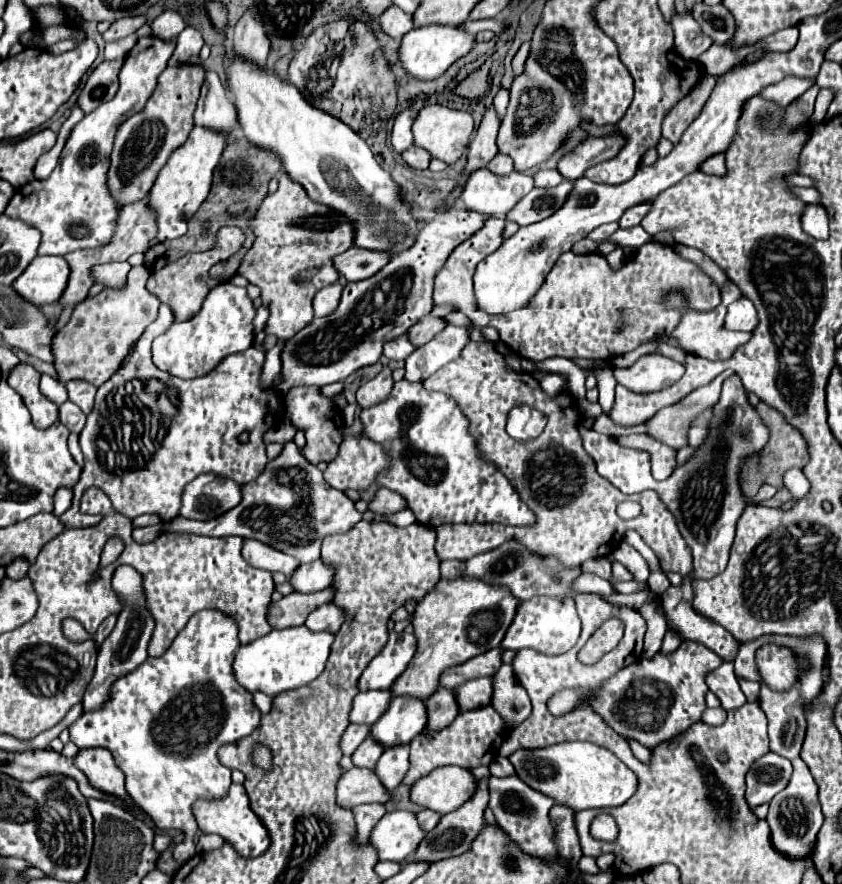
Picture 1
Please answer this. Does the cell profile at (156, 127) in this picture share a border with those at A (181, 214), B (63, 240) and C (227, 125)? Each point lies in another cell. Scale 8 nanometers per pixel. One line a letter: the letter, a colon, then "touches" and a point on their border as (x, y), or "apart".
A: touches (168, 159)
B: touches (116, 133)
C: touches (198, 98)

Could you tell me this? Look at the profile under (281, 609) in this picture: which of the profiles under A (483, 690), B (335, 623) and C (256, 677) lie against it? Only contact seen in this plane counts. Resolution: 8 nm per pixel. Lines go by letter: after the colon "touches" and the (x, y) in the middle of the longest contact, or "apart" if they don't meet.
A: apart
B: touches (316, 608)
C: touches (289, 626)

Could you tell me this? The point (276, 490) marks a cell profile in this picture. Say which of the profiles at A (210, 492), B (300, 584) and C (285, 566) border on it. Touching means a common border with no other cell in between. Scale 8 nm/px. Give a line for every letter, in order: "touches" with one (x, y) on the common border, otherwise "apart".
A: touches (217, 516)
B: touches (309, 562)
C: touches (274, 548)

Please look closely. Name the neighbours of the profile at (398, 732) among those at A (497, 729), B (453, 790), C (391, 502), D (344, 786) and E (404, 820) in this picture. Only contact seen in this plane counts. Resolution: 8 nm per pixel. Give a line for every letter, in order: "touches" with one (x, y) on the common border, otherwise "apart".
A: touches (416, 735)
B: apart
C: apart
D: apart
E: apart

